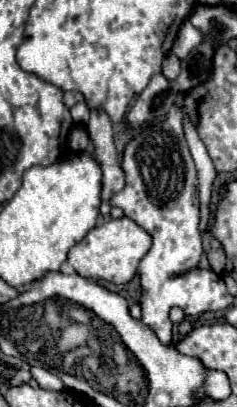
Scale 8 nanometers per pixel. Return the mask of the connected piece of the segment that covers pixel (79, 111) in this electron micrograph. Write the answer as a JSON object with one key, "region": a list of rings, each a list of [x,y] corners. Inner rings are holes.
{"region":[[[76,103],[72,109],[70,109],[70,113],[72,113],[72,119],[76,121],[76,123],[86,123],[88,121],[88,115],[90,115],[90,109],[86,107],[86,103]]]}

